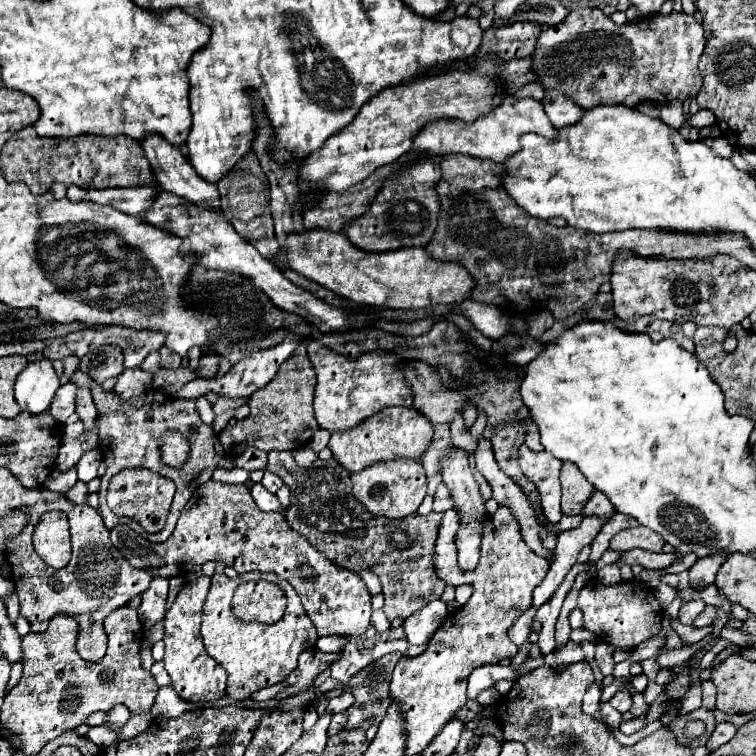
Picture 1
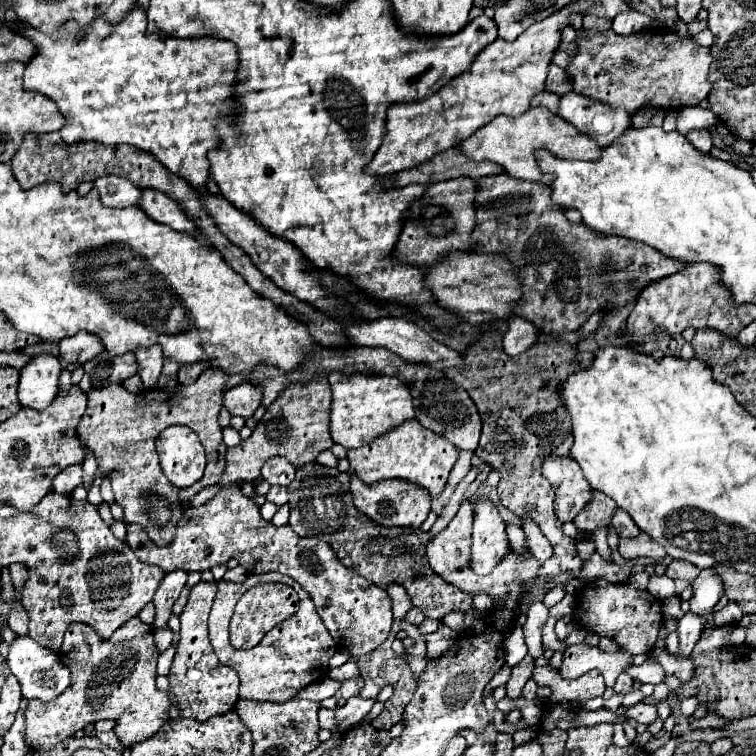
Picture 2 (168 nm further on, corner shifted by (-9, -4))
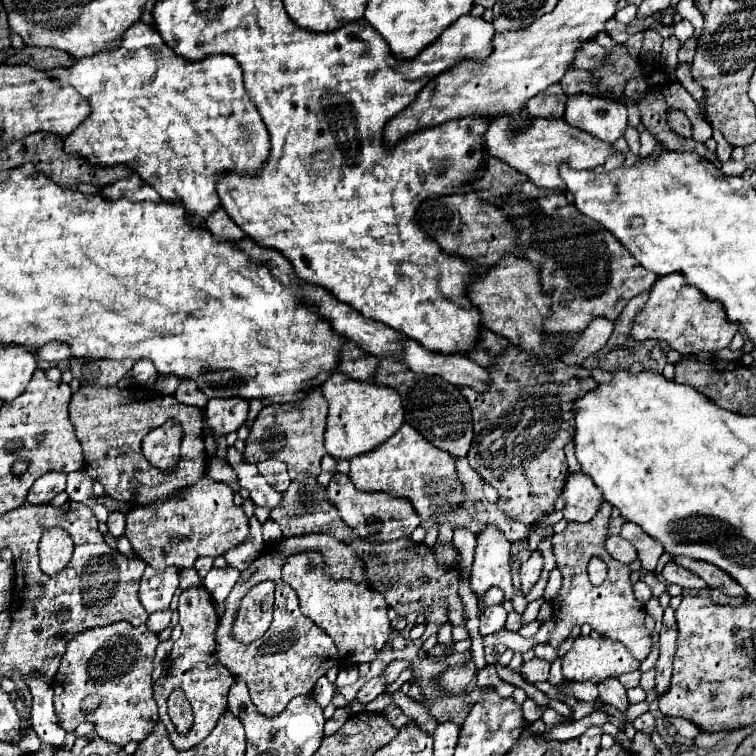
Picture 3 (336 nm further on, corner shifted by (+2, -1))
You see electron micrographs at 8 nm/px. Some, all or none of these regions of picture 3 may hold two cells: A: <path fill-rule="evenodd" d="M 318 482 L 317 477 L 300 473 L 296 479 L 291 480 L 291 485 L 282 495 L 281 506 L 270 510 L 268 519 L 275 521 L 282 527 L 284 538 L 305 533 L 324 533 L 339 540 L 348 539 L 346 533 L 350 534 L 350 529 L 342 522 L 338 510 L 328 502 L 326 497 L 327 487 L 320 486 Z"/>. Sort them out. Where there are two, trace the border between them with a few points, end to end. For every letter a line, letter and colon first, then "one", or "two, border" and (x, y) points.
A: one

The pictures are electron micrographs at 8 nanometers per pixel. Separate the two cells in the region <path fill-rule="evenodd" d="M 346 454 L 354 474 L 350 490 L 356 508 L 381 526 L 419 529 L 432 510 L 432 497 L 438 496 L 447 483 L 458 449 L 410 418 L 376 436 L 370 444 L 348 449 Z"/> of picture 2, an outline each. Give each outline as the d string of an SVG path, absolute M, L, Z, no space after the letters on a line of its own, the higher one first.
M410 418L382 436L376 436L370 444L348 449L346 454L351 473L365 484L374 484L385 479L410 480L411 483L426 488L431 497L434 497L443 491L458 458L458 449L443 436L435 435L435 432L424 428L415 418Z
M354 476L350 482L350 490L356 508L381 526L419 529L432 510L431 493L410 480L385 479L378 483L365 484L358 476Z

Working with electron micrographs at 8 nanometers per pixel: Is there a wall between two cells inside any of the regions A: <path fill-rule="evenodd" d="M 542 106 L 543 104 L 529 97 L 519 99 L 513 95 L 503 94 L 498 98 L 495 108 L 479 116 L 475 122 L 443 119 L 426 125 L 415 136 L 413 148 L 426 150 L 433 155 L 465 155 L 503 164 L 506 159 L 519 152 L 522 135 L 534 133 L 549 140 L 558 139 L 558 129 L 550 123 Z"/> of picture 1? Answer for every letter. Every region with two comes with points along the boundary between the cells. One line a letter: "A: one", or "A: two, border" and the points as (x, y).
A: one

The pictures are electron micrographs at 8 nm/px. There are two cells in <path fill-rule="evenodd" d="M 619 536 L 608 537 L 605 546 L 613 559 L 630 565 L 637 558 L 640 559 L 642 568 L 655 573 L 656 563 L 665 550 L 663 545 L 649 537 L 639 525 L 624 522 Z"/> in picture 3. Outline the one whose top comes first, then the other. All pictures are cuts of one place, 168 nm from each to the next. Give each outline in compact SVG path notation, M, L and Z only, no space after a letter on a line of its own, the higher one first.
M624 522L621 529L619 536L627 539L634 545L634 548L637 550L637 558L640 559L642 568L655 573L656 563L658 563L658 559L661 557L660 555L665 552L663 545L656 541L656 539L653 539L653 537L649 537L635 523Z
M609 536L605 541L605 546L613 559L621 561L625 565L630 565L632 561L637 559L637 550L634 545L621 536Z

